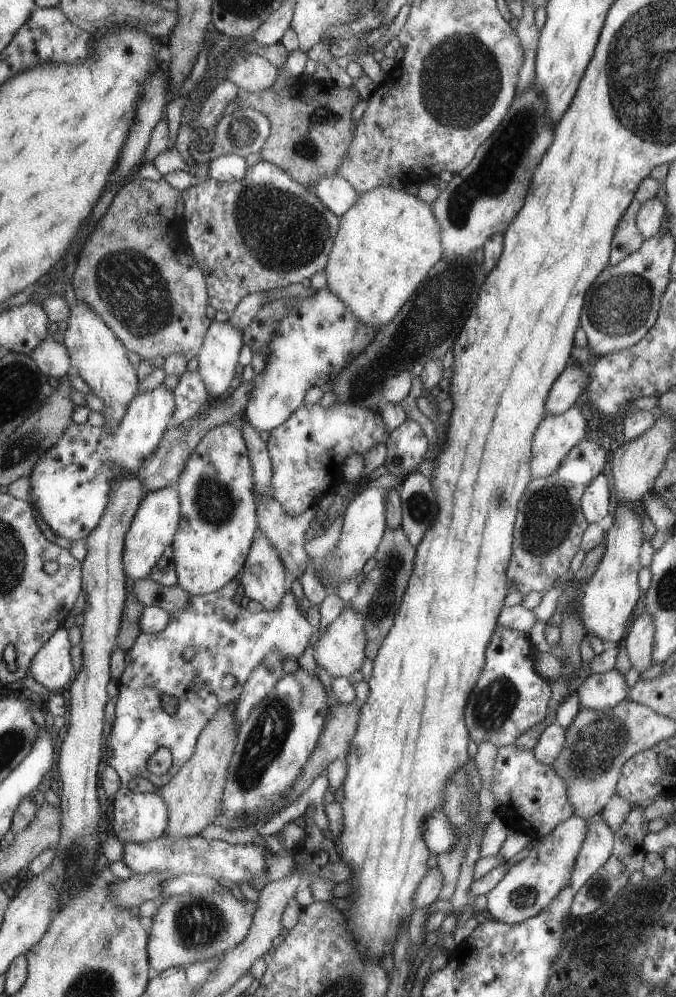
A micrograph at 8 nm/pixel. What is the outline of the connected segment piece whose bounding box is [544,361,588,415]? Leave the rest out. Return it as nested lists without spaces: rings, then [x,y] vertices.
[[[580,361],[568,364],[560,372],[560,376],[548,392],[548,398],[545,399],[544,404],[544,414],[556,415],[573,406],[579,395],[586,392],[587,385],[588,376],[581,368]]]

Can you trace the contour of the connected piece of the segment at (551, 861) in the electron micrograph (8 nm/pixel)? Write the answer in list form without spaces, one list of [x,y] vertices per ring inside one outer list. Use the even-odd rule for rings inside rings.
[[[571,815],[548,835],[538,837],[527,854],[504,872],[501,880],[480,900],[491,918],[505,924],[523,923],[551,904],[568,884],[576,856],[587,835],[587,820]]]

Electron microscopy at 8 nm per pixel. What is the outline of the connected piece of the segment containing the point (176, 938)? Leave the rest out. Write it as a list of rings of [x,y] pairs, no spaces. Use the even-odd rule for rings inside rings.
[[[208,890],[199,894],[181,893],[158,901],[155,915],[150,919],[147,954],[149,959],[150,978],[165,969],[178,966],[187,966],[193,963],[222,956],[226,950],[237,946],[248,933],[252,916],[256,910],[256,895],[246,896],[242,901],[231,895],[230,891]]]

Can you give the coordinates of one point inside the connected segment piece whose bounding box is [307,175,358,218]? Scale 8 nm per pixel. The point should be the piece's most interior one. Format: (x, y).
(336, 193)

